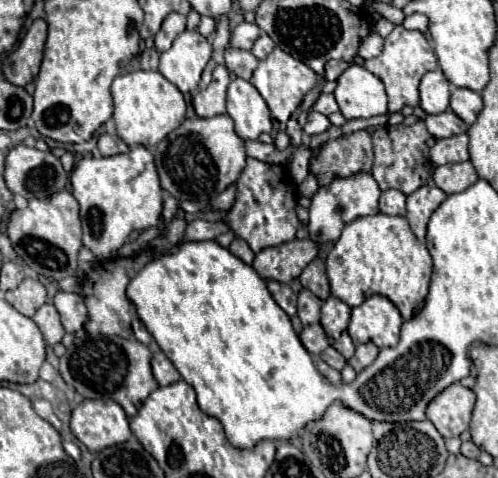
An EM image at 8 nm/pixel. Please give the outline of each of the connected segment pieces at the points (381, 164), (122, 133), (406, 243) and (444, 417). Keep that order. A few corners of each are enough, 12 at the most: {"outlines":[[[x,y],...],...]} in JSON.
{"outlines":[[[372,131],[372,175],[382,191],[410,195],[426,183],[428,131]],[[158,71],[114,79],[126,145],[156,147],[184,121],[182,93]],[[406,217],[344,225],[326,257],[332,297],[424,305],[432,259]],[[452,383],[426,407],[442,437],[468,429],[474,393]]]}

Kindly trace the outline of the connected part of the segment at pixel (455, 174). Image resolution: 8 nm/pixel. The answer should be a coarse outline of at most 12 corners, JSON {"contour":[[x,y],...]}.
{"contour":[[470,161],[436,167],[434,183],[448,195],[478,181]]}

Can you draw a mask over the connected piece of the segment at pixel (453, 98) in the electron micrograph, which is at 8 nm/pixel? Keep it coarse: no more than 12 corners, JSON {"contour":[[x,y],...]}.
{"contour":[[454,89],[450,109],[472,125],[482,97],[470,89]]}

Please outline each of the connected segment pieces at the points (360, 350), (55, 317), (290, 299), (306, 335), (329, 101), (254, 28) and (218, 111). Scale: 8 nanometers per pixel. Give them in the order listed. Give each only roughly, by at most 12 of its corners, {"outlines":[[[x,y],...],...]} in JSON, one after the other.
{"outlines":[[[374,343],[356,345],[348,365],[360,373],[378,357]],[[52,303],[32,319],[48,345],[62,341],[66,331]],[[268,281],[274,301],[290,317],[296,315],[296,295],[286,283]],[[320,323],[304,327],[300,341],[320,355],[330,345]],[[322,93],[314,109],[322,115],[338,111],[332,93]],[[240,23],[230,37],[230,47],[252,49],[260,29]],[[216,65],[212,83],[194,97],[198,117],[226,113],[228,69]]]}

